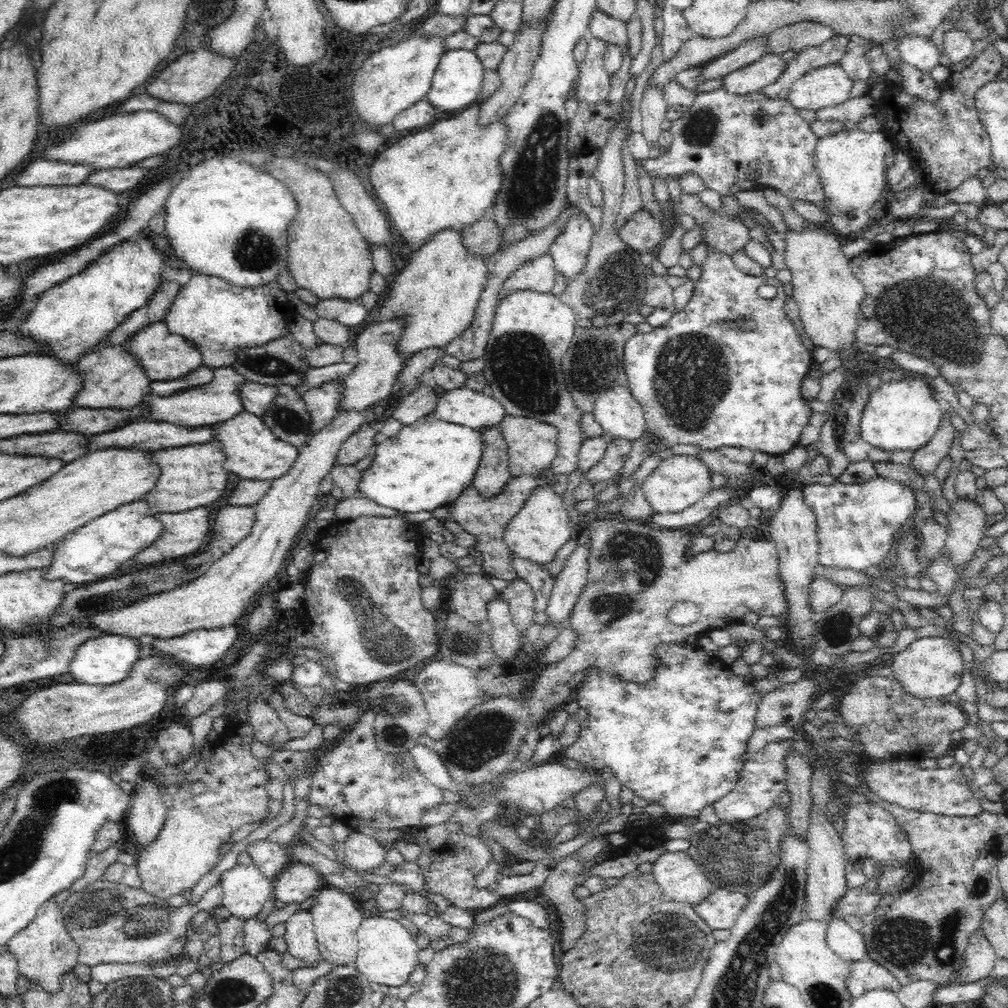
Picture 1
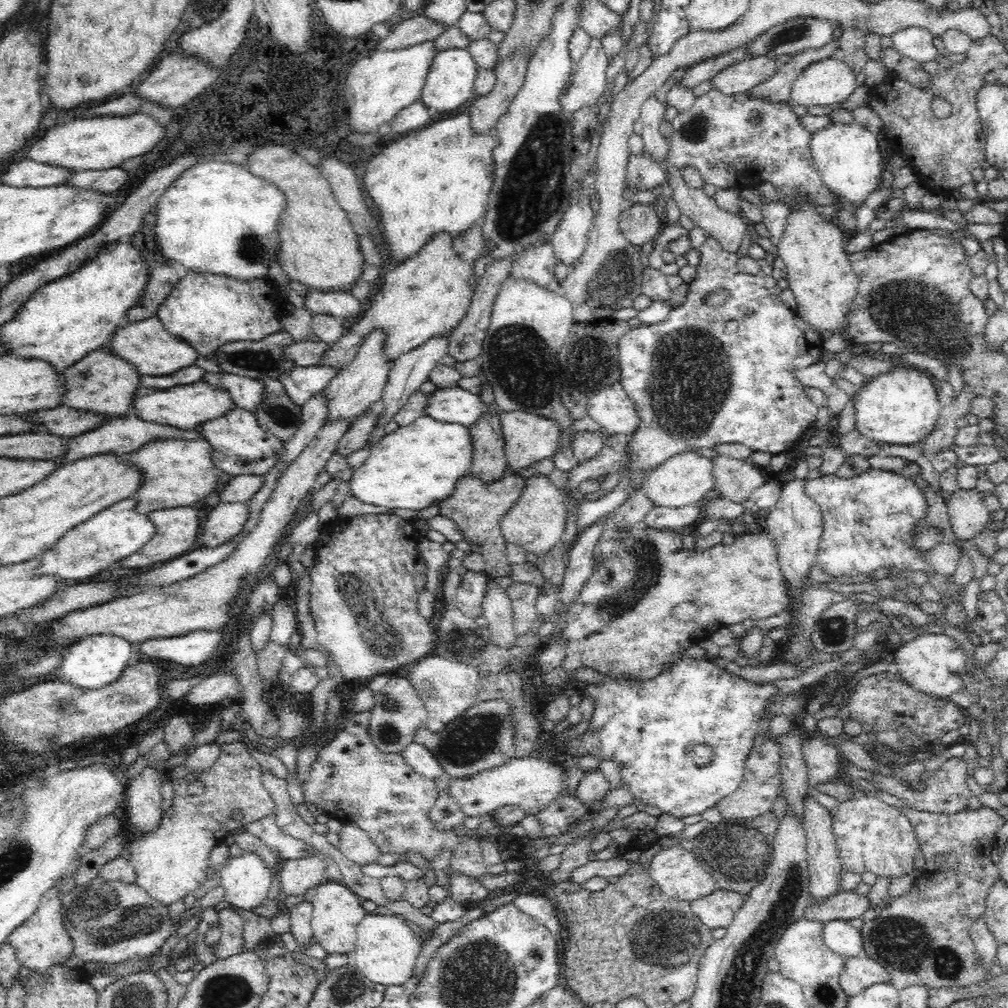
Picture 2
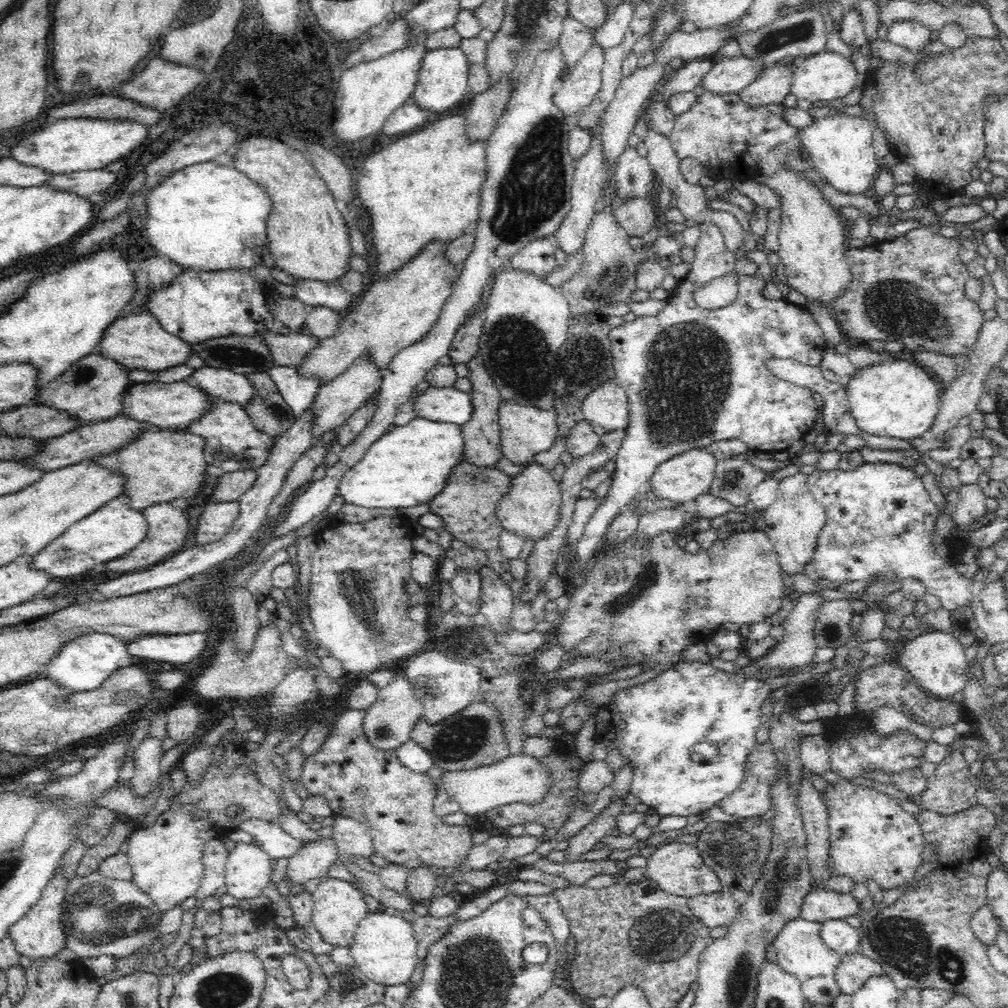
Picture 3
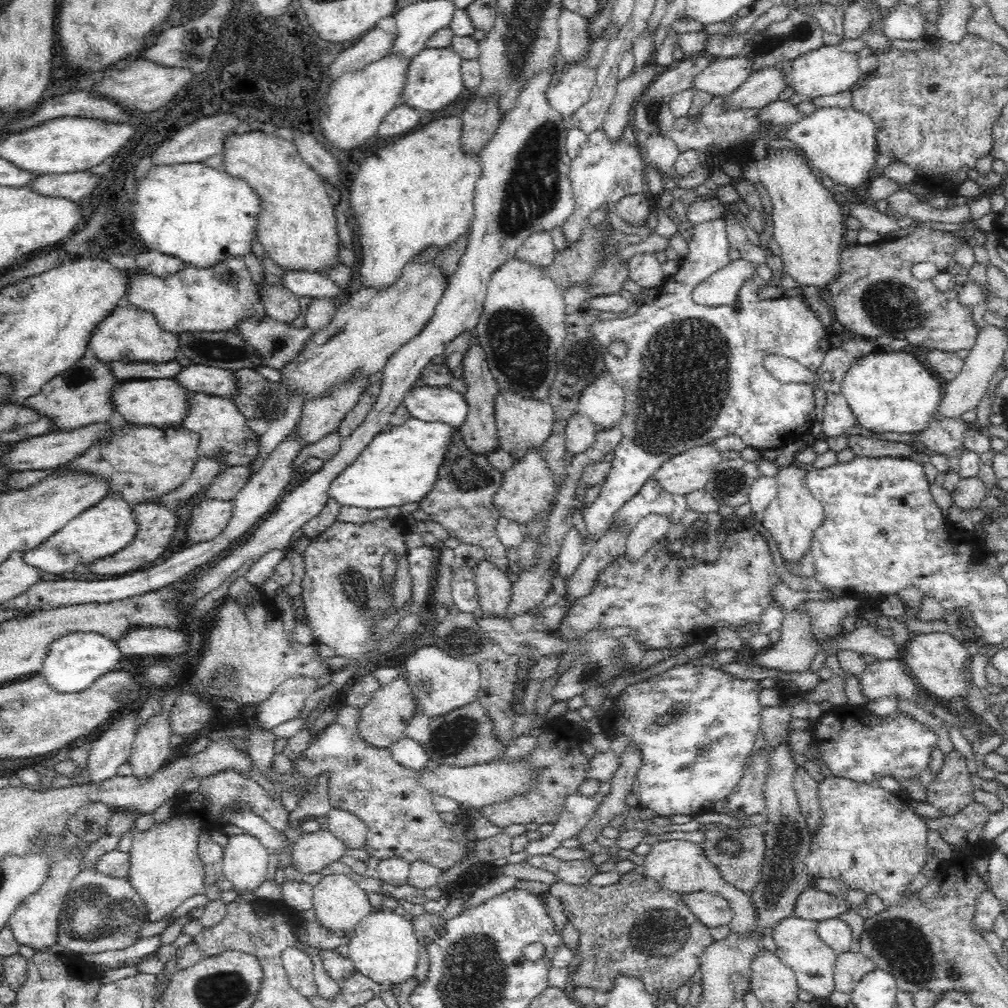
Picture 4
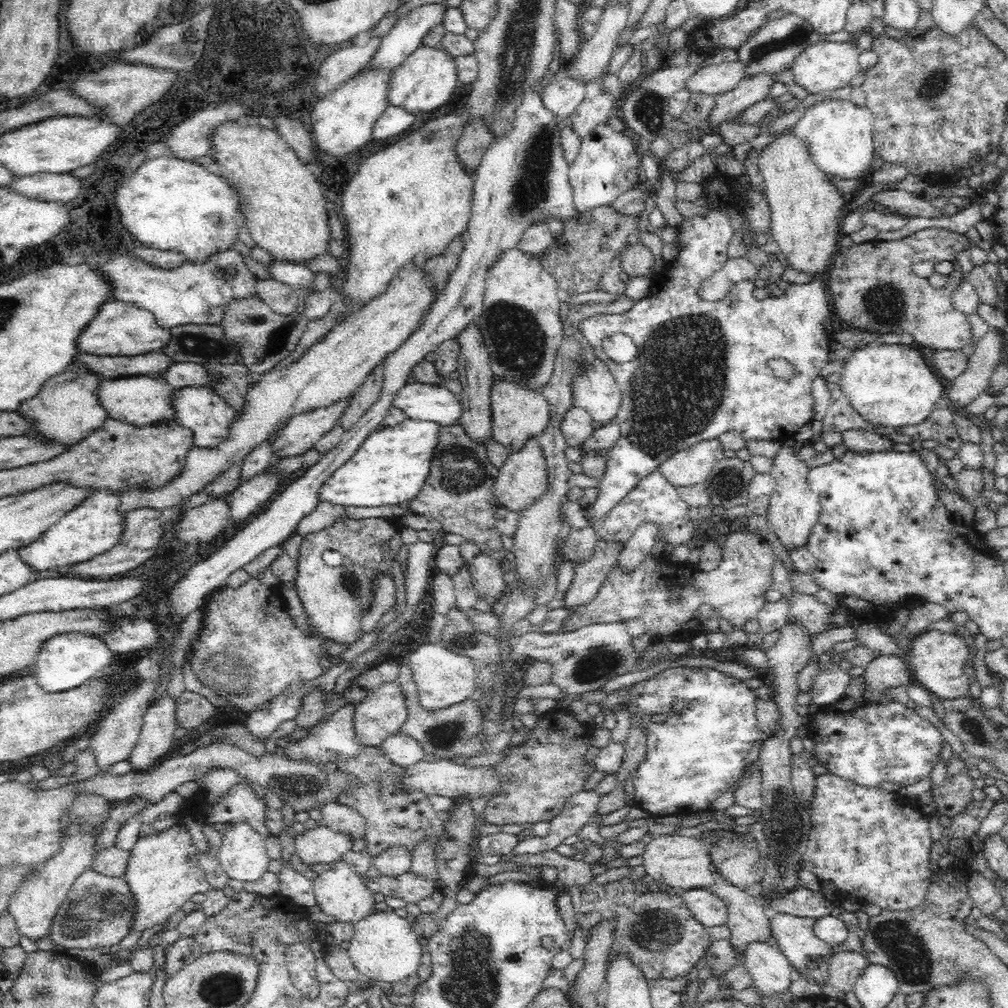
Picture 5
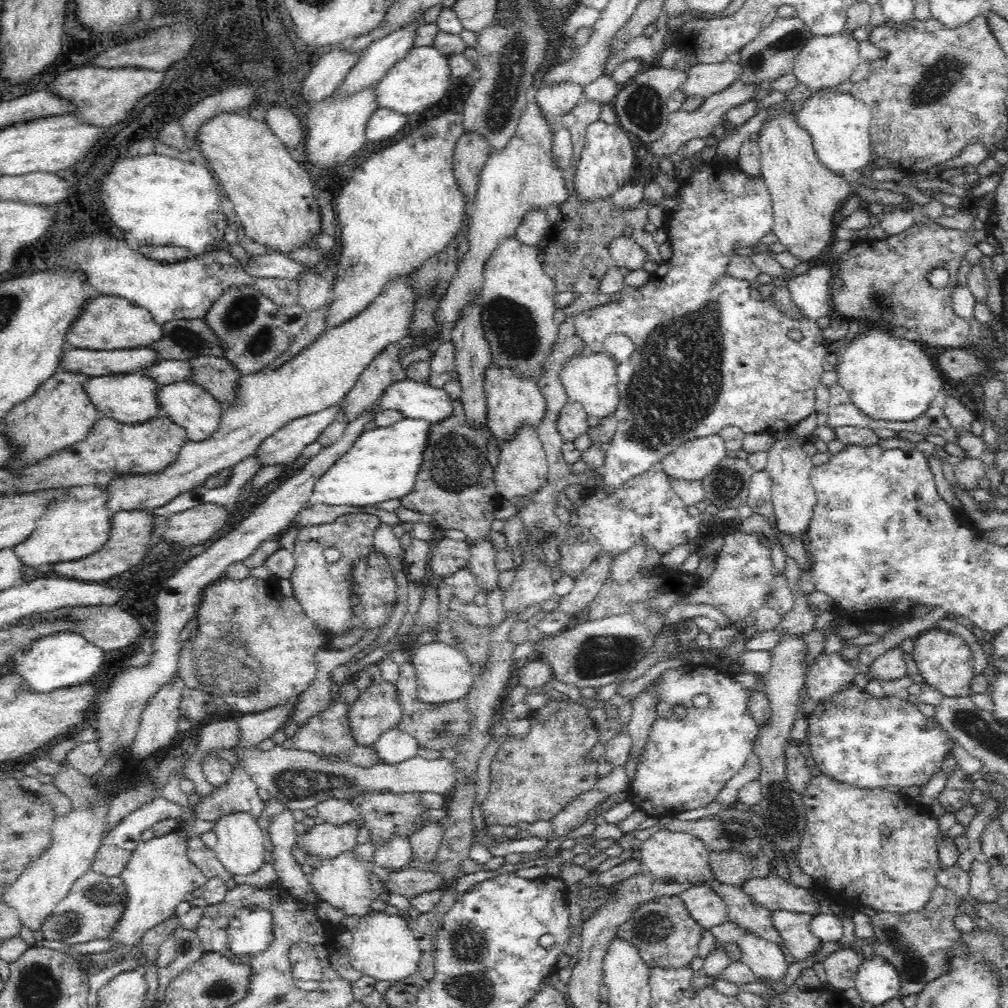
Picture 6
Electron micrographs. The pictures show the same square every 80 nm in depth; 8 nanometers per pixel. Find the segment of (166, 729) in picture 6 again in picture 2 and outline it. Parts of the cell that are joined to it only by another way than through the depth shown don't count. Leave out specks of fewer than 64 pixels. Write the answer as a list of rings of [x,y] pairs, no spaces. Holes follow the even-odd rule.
[[[150,764],[135,778],[127,783],[125,788],[128,809],[126,815],[132,826],[140,829],[142,836],[154,832],[160,825],[163,810],[160,808],[162,797],[160,795],[160,782],[167,778],[163,772],[158,772]]]

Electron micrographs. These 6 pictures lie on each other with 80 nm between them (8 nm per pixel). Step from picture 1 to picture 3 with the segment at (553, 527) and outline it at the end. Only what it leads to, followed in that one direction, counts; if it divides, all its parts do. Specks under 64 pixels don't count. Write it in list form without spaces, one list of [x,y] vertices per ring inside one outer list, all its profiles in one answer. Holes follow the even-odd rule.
[[[527,460],[526,467],[518,475],[511,477],[510,492],[497,504],[497,515],[501,527],[512,531],[522,540],[532,538],[533,544],[547,537],[553,526],[558,522],[562,502],[559,482],[554,480],[548,469],[534,461]]]

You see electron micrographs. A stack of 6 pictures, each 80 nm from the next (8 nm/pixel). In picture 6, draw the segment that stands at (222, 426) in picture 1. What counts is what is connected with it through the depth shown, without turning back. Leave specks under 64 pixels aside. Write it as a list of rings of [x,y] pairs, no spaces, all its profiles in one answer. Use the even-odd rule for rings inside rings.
[[[192,381],[158,385],[157,399],[161,412],[170,417],[172,422],[185,428],[187,440],[193,440],[194,442],[206,440],[218,428],[221,421],[222,407],[219,401],[202,385]]]

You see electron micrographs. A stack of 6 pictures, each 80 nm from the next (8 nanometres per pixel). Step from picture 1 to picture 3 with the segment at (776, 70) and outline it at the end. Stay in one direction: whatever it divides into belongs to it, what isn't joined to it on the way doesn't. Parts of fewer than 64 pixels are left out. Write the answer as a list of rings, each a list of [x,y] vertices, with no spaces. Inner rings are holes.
[[[738,55],[716,58],[712,68],[702,77],[702,86],[714,94],[738,94],[766,68],[760,58]]]

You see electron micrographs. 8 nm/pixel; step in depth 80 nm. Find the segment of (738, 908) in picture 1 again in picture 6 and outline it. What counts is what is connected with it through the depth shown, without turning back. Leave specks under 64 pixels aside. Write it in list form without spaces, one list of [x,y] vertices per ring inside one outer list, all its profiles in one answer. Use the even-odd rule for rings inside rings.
[[[694,885],[679,894],[691,917],[704,929],[729,920],[729,910],[714,885]]]

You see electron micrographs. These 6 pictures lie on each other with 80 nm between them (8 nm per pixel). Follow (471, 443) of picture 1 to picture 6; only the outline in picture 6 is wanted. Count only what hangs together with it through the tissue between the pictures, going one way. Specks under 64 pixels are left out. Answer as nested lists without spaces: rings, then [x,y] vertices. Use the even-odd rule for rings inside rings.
[[[404,417],[386,428],[367,428],[350,450],[318,478],[307,506],[376,506],[384,501],[404,498],[414,488],[430,425],[426,420]]]

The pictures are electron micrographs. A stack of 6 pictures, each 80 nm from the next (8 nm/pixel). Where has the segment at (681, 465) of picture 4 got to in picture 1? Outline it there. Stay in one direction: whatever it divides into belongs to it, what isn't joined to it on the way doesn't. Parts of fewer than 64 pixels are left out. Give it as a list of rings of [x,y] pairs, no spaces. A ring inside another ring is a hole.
[[[672,455],[663,461],[641,484],[653,512],[682,512],[705,498],[712,490],[712,473],[704,461],[693,455]]]

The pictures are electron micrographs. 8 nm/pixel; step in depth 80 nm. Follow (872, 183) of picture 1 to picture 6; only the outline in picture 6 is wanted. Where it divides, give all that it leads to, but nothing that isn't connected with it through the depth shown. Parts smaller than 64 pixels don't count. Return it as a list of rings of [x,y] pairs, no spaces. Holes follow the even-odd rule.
[[[836,88],[813,91],[797,113],[800,127],[812,137],[816,157],[824,167],[844,177],[854,177],[872,167],[875,155],[871,147],[871,108],[851,93]]]

